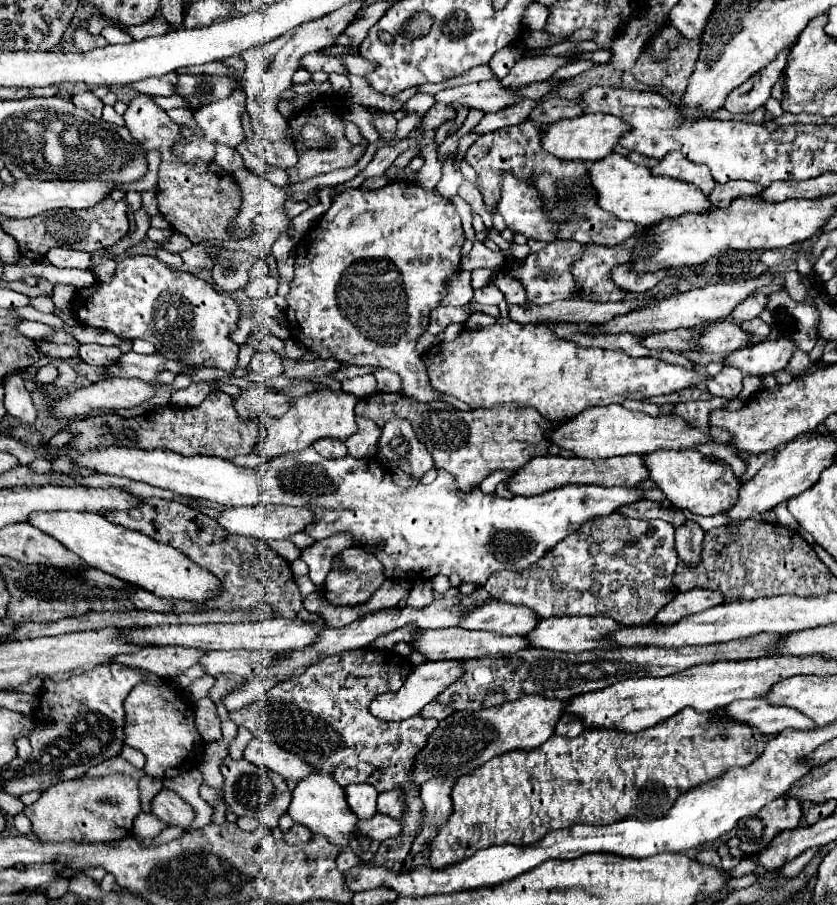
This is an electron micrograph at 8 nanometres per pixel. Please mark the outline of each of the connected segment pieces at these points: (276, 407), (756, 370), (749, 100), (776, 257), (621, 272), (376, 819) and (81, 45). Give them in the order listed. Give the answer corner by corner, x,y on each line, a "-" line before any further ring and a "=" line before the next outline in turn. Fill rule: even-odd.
244,387
240,391
240,395
232,397
234,399
234,409
238,413
240,419
256,419
260,415
268,415
268,417
282,417
294,397
288,397
280,391
262,391
262,389
250,389
250,387
=
776,339
762,341
752,347
730,353
724,363
738,367
744,375
770,375
788,365
788,359
794,351
794,341
=
788,49
782,51
768,67
760,69
760,73
752,75
752,79
740,85
740,89
728,93
728,101
724,103
724,107
732,113
750,113
762,107
770,99
774,83
782,77
782,69
786,67
786,55
=
769,250
763,252
760,261
768,268
776,267
783,261
783,254
779,250
=
618,265
616,269
612,269
612,281
620,285
624,291
634,291
634,293
650,291
662,277
664,277
664,271
640,275
640,273
630,271
628,265
=
376,813
372,819
360,821
358,827
360,827
360,833
366,833
370,839
386,841
386,839
396,839
402,833
402,819
=
76,27
74,35
72,35
72,41
74,41
74,47
78,51
92,51
92,49
98,49
98,47
106,47
108,41
100,35
92,35
86,27

